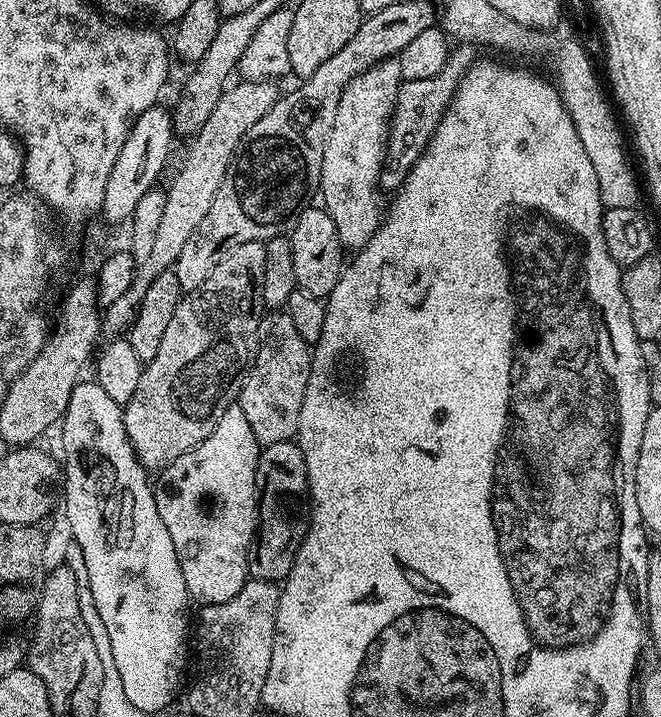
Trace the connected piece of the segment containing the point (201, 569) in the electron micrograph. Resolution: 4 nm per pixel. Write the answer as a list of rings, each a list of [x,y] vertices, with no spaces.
[[[235,403],[228,407],[226,414],[222,414],[222,418],[218,418],[218,426],[212,431],[210,438],[206,438],[194,450],[179,456],[175,462],[168,465],[167,468],[159,473],[160,485],[157,483],[154,488],[156,493],[156,509],[162,518],[162,522],[166,522],[166,530],[170,530],[170,542],[174,542],[178,566],[182,566],[182,578],[188,587],[188,595],[193,601],[200,600],[199,603],[201,605],[230,602],[230,598],[234,598],[234,594],[238,594],[238,590],[242,590],[242,586],[250,578],[248,575],[248,553],[252,550],[258,527],[256,463],[260,457],[261,447],[262,445],[254,438],[254,430],[250,430],[250,422],[246,422],[246,414],[242,414],[239,403]]]

